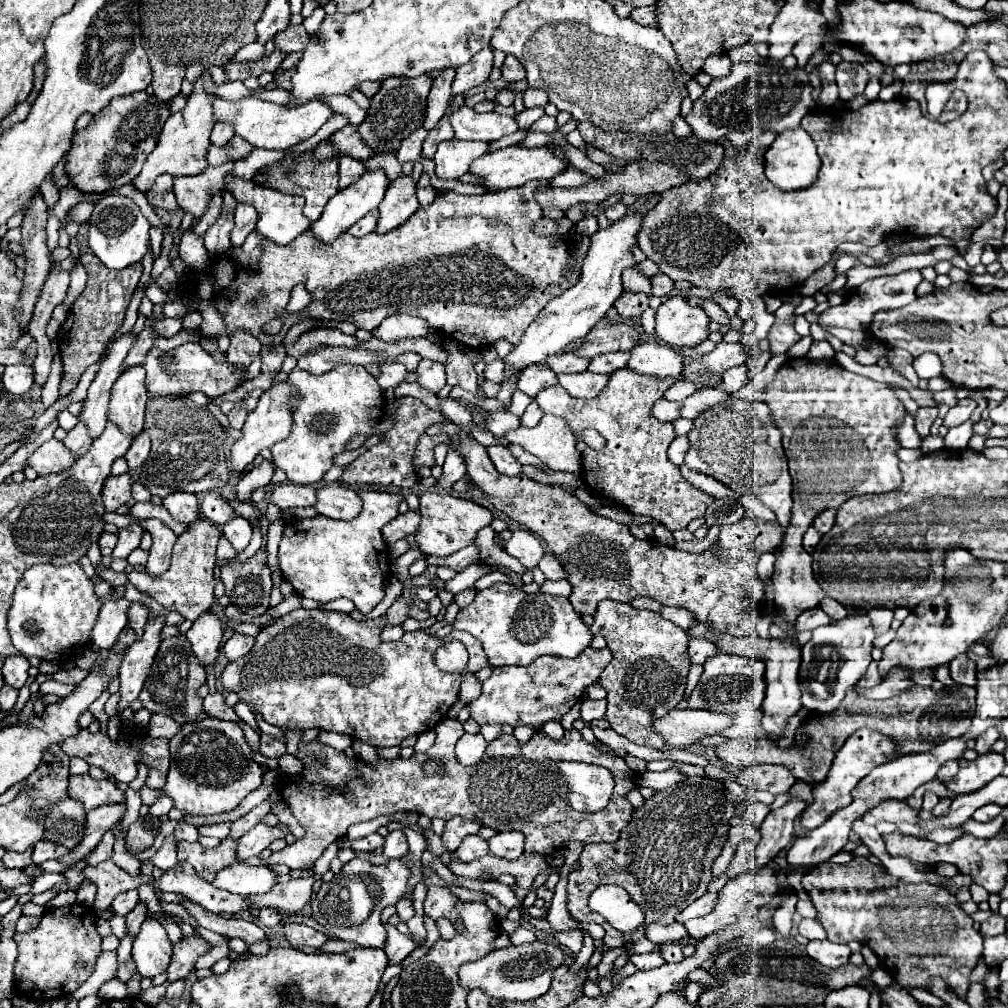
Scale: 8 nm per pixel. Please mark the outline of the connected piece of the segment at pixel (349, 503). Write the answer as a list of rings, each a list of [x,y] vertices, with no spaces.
[[[324,484],[318,486],[316,492],[318,492],[318,504],[314,504],[314,508],[318,514],[350,520],[362,508],[358,490],[352,490],[348,484]]]

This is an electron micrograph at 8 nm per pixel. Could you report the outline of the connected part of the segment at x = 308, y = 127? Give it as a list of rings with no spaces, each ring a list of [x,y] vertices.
[[[250,96],[250,98],[238,100],[238,102],[216,100],[214,102],[214,116],[220,122],[224,122],[224,120],[232,122],[236,136],[248,140],[256,148],[286,150],[286,148],[300,144],[300,142],[308,140],[310,136],[314,136],[334,116],[334,110],[326,102],[320,102],[320,100],[314,100],[314,102],[308,102],[304,106],[290,110],[290,108],[272,104],[272,102],[264,102],[264,100]]]

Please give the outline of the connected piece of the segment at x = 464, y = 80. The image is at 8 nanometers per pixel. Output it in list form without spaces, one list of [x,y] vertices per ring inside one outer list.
[[[488,46],[476,56],[472,56],[468,64],[456,68],[456,78],[452,82],[452,96],[464,94],[466,90],[486,82],[490,76],[490,70],[492,70],[492,48]]]

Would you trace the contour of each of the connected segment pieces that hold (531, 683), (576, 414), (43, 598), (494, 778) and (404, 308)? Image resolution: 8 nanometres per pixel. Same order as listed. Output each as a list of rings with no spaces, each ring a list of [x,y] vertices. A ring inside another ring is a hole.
[[[588,648],[576,658],[554,658],[554,656],[540,656],[530,666],[500,666],[492,668],[492,674],[482,684],[482,694],[468,702],[470,718],[484,724],[510,724],[510,726],[530,726],[536,732],[550,720],[560,722],[568,710],[582,700],[584,690],[594,684],[606,664],[612,660],[608,648],[594,650]]]
[[[622,368],[610,374],[606,388],[592,400],[572,398],[560,384],[544,388],[534,398],[544,414],[562,416],[574,434],[594,428],[606,440],[602,450],[590,450],[580,438],[576,444],[582,454],[584,478],[592,488],[626,506],[632,514],[654,518],[672,532],[686,528],[694,518],[702,518],[708,504],[714,500],[702,490],[690,486],[682,478],[680,470],[668,460],[666,450],[676,438],[674,428],[670,422],[658,422],[650,412],[652,404],[660,400],[666,388],[670,388],[674,382],[676,380],[670,380],[664,382],[664,386],[658,386],[658,382]]]
[[[78,562],[68,566],[36,564],[24,572],[16,586],[14,602],[8,610],[8,632],[14,648],[24,656],[66,660],[68,654],[90,642],[100,608],[102,602],[94,594],[94,584]]]
[[[446,718],[434,728],[434,732],[436,742],[426,754],[416,752],[408,760],[396,758],[394,762],[380,758],[378,766],[370,766],[358,758],[348,758],[344,752],[338,752],[330,746],[316,748],[312,742],[300,744],[298,758],[304,764],[304,772],[296,776],[280,776],[278,786],[292,814],[306,830],[306,836],[294,844],[288,844],[280,852],[272,852],[266,858],[266,864],[286,864],[292,870],[306,868],[308,862],[316,862],[332,842],[344,838],[350,824],[374,820],[376,816],[394,812],[418,812],[442,820],[464,816],[498,832],[518,830],[526,836],[526,852],[538,852],[544,856],[560,850],[568,840],[580,840],[582,844],[614,842],[632,816],[634,808],[626,800],[626,792],[636,788],[636,774],[626,766],[624,758],[596,750],[582,738],[578,730],[564,734],[566,760],[580,760],[610,768],[616,782],[608,806],[594,814],[576,812],[564,802],[564,782],[552,762],[548,762],[564,760],[564,746],[550,740],[544,732],[534,734],[524,748],[518,746],[514,736],[500,734],[488,744],[482,762],[476,766],[462,766],[454,758],[454,742],[458,742],[465,733],[463,724]],[[428,758],[442,760],[446,772],[440,776],[426,776],[422,772],[422,764]],[[346,792],[356,798],[356,804],[346,802]]]
[[[530,182],[520,188],[510,188],[496,194],[486,192],[480,196],[460,196],[456,192],[446,192],[428,208],[418,208],[418,212],[402,226],[382,236],[372,232],[366,238],[354,238],[344,232],[332,244],[324,244],[310,232],[304,232],[286,246],[274,244],[272,240],[262,240],[264,252],[258,272],[244,272],[244,268],[234,264],[234,260],[216,258],[208,276],[214,276],[216,294],[224,294],[232,302],[228,312],[222,316],[228,332],[244,328],[252,332],[262,344],[282,344],[290,326],[302,316],[346,320],[358,328],[374,330],[384,318],[396,312],[406,312],[424,318],[430,328],[474,350],[492,346],[496,340],[518,344],[538,312],[542,312],[542,308],[554,296],[560,296],[568,286],[574,286],[574,280],[580,274],[580,270],[574,266],[574,260],[570,258],[572,246],[566,238],[556,234],[536,234],[536,224],[542,218],[542,206],[534,200],[534,194],[542,188],[550,188],[550,182]],[[296,284],[306,286],[306,290],[312,294],[312,302],[304,310],[288,314],[286,306]],[[246,302],[254,302],[256,308],[244,308]],[[276,316],[282,316],[284,320],[282,330],[278,334],[266,334],[262,326]]]

